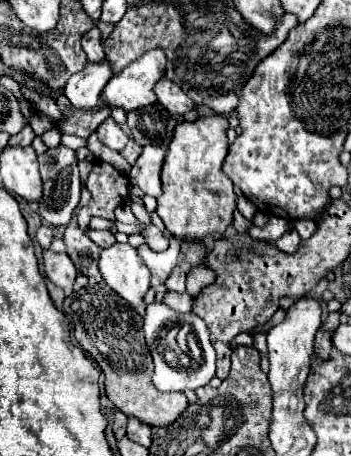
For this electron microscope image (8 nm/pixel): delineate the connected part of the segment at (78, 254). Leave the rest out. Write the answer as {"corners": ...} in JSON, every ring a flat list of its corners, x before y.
{"corners":[[76,216,70,220,70,224,66,226,66,232,64,232,64,242,68,246,68,256,72,258,74,266,78,268,80,274,100,282,102,276,98,272,98,254,100,254,100,248,78,228,78,222,76,222]]}

